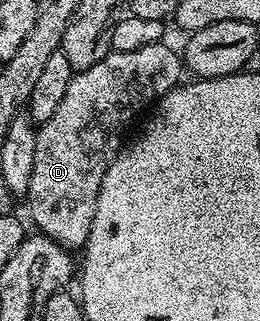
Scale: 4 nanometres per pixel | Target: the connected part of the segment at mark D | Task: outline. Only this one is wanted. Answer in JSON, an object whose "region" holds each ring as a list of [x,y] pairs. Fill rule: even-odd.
{"region":[[[157,41],[148,47],[140,47],[137,51],[111,51],[107,57],[100,59],[100,63],[92,63],[92,67],[75,73],[68,83],[68,91],[64,91],[64,99],[60,99],[60,104],[56,106],[52,119],[37,126],[36,155],[32,159],[32,183],[28,183],[24,204],[30,208],[30,217],[38,228],[35,230],[41,236],[52,239],[71,251],[81,250],[85,246],[92,231],[92,219],[96,215],[100,183],[110,162],[114,160],[114,154],[122,152],[124,148],[122,136],[125,135],[126,128],[183,80],[183,58],[179,50],[177,53],[172,46],[166,44]]]}

